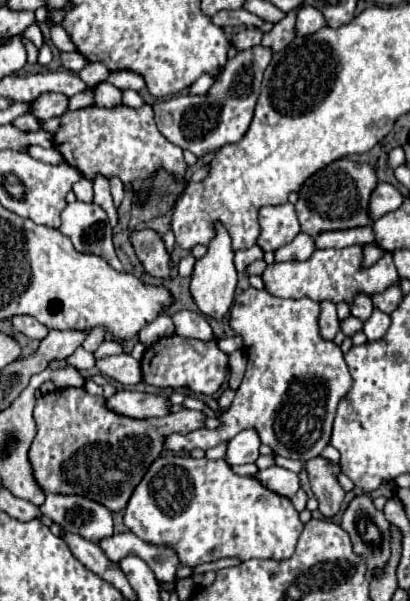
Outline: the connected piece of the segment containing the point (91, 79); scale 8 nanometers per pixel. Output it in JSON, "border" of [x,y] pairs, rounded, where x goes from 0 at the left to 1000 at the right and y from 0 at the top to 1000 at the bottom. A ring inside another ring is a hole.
{"border":[[[217,103],[198,120],[193,120],[198,133],[212,140],[212,143],[237,143],[246,136],[256,136],[256,130],[266,126],[266,116],[246,106],[246,103]]]}

